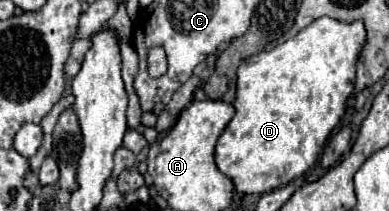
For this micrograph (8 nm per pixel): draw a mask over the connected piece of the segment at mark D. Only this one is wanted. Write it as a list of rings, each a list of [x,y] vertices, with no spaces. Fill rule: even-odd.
[[[323,16],[323,18],[317,18],[315,22],[311,22],[307,28],[303,28],[295,38],[275,46],[273,50],[253,54],[253,56],[249,56],[247,60],[241,62],[241,66],[237,70],[237,94],[235,94],[235,102],[233,102],[235,116],[227,124],[227,128],[223,130],[223,134],[217,140],[217,146],[215,146],[215,164],[233,182],[237,192],[243,192],[243,194],[265,194],[265,192],[271,192],[275,188],[287,186],[293,178],[303,176],[315,164],[315,160],[317,160],[319,152],[323,150],[331,130],[339,124],[341,116],[345,114],[345,100],[349,98],[349,94],[353,92],[353,86],[355,86],[355,62],[357,62],[359,50],[363,48],[363,42],[365,42],[365,28],[363,28],[361,22],[343,24],[343,22],[335,22],[333,18]]]

